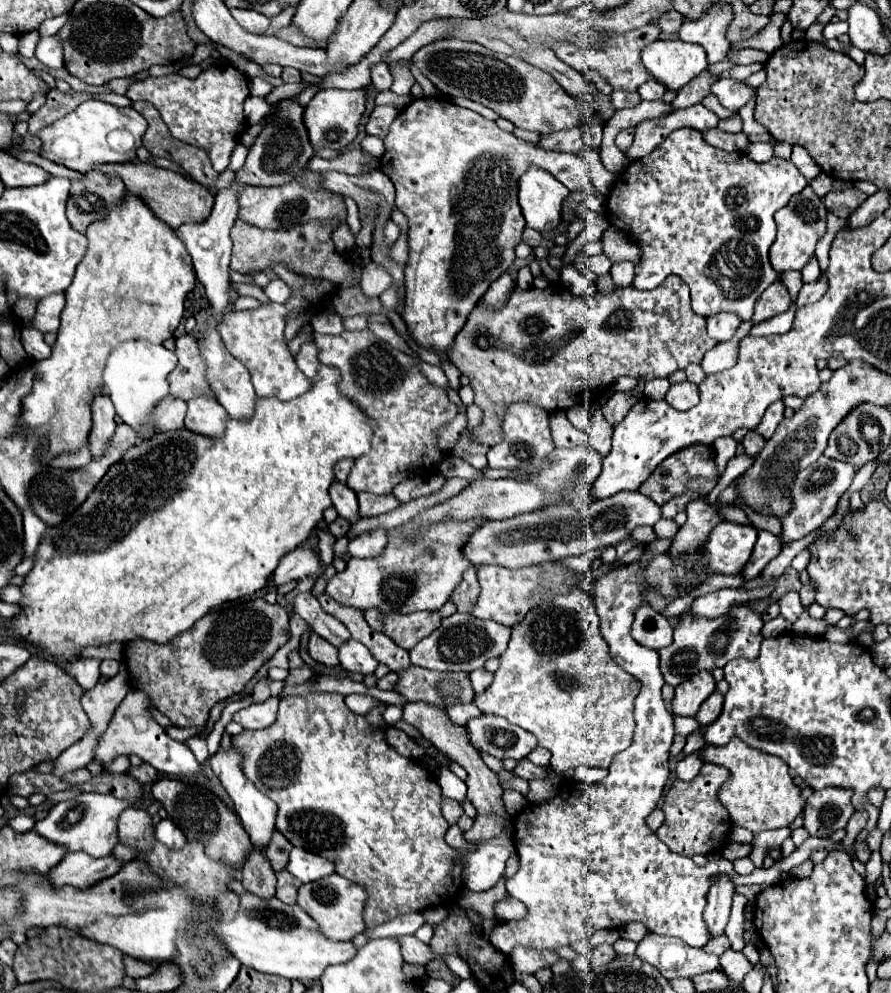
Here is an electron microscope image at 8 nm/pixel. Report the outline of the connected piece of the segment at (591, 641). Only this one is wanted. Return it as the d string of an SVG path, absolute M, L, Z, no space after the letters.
M574 587L574 591L566 595L544 599L540 607L526 613L520 625L512 627L512 639L500 657L500 667L494 673L494 683L474 699L476 707L482 713L506 717L510 723L530 731L538 739L540 747L550 749L550 765L556 773L564 773L580 765L606 769L612 757L632 743L632 703L640 691L640 683L632 679L632 675L628 675L622 667L612 663L608 645L604 645L598 629L594 601L578 589L580 587Z

